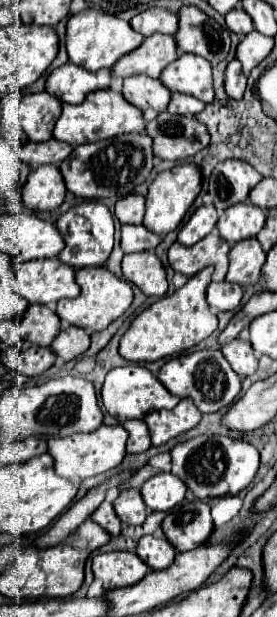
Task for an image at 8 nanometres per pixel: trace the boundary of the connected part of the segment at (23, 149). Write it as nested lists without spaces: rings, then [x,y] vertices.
[[[50,138],[46,142],[28,142],[24,146],[20,146],[18,150],[18,158],[26,164],[30,164],[32,168],[42,166],[42,164],[60,164],[62,160],[66,160],[72,154],[72,146],[66,142],[60,142],[56,138]]]

